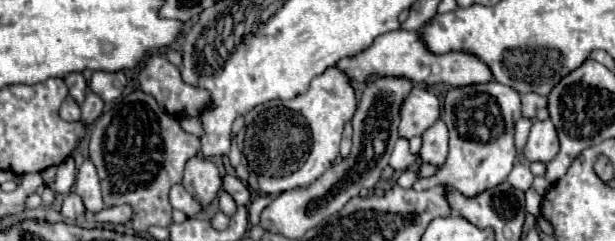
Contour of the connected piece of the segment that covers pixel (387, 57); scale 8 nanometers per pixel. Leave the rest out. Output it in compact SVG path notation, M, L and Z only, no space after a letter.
M407 30L387 32L375 38L375 42L363 52L357 52L355 56L347 56L339 60L335 66L349 80L357 80L357 82L367 82L373 76L375 78L377 76L403 76L411 82L425 82L425 84L443 82L451 86L469 86L469 84L483 84L483 82L493 80L491 70L479 58L471 54L463 54L463 52L449 52L443 56L435 56L425 48L419 32L407 32Z

